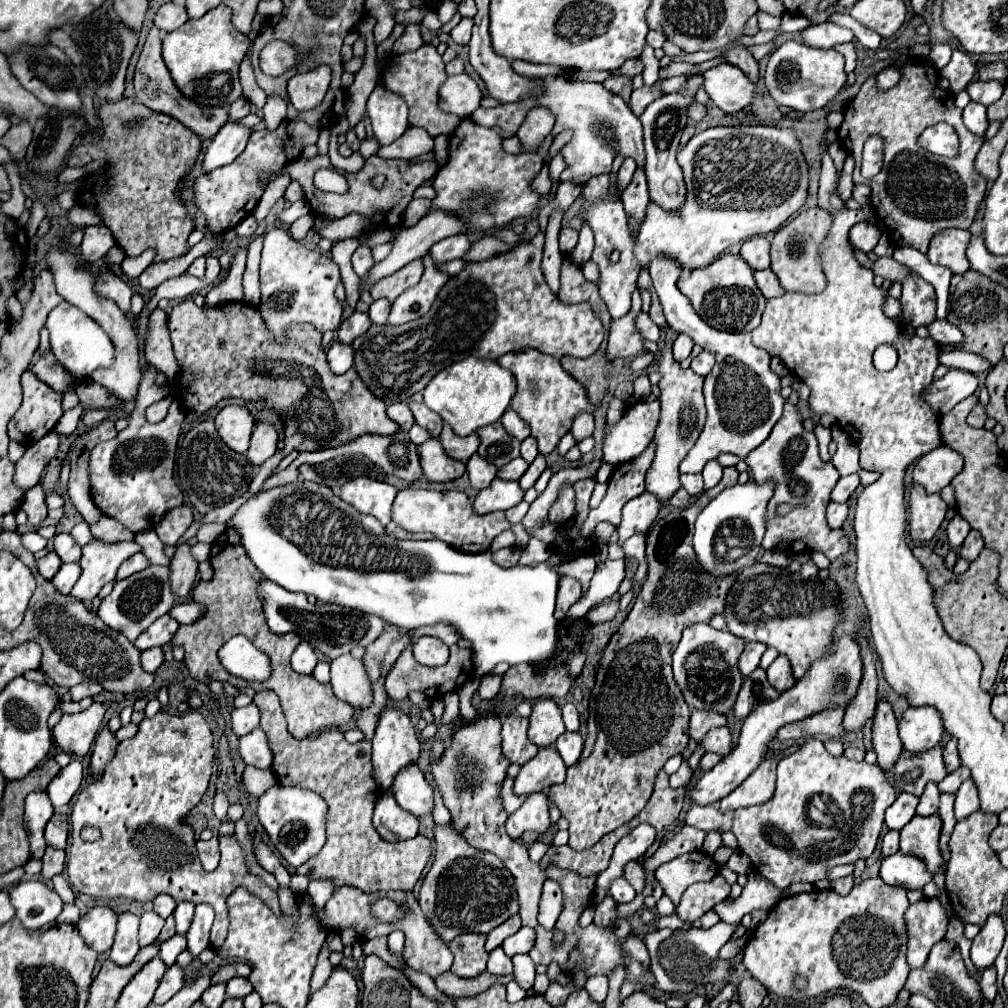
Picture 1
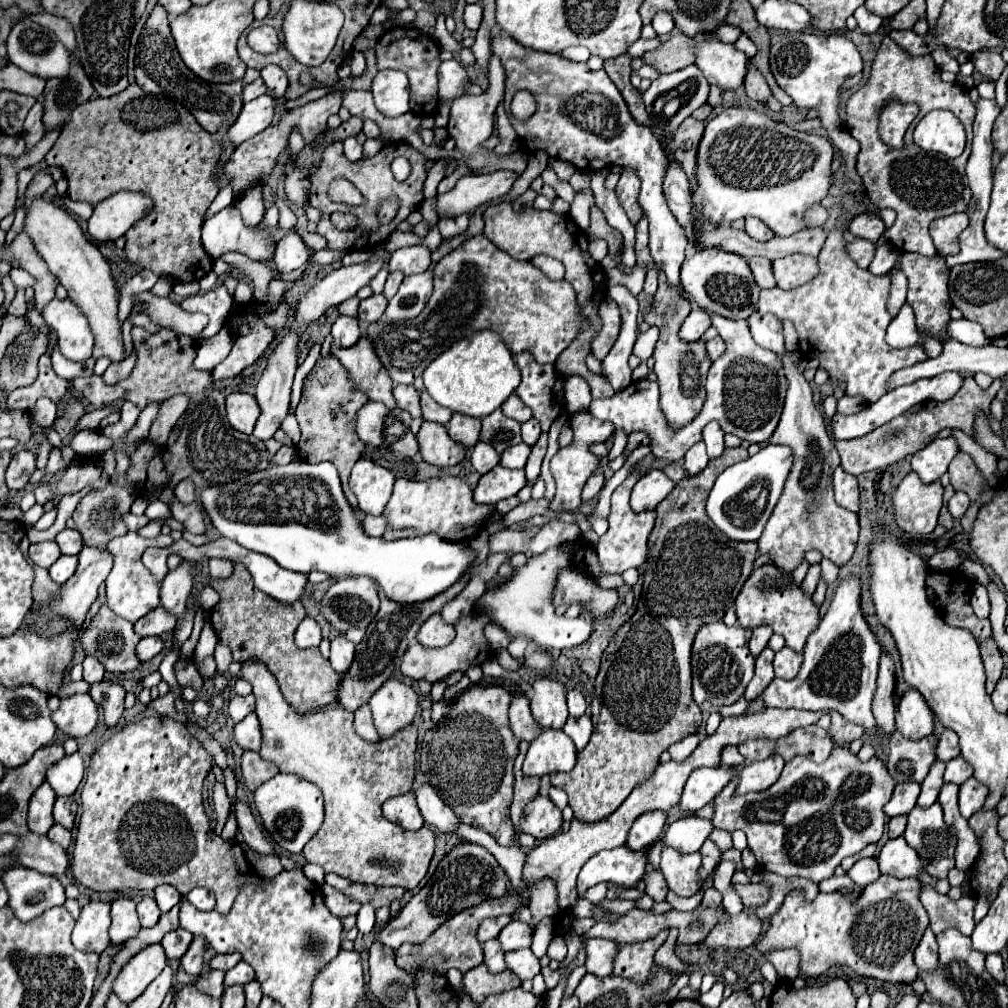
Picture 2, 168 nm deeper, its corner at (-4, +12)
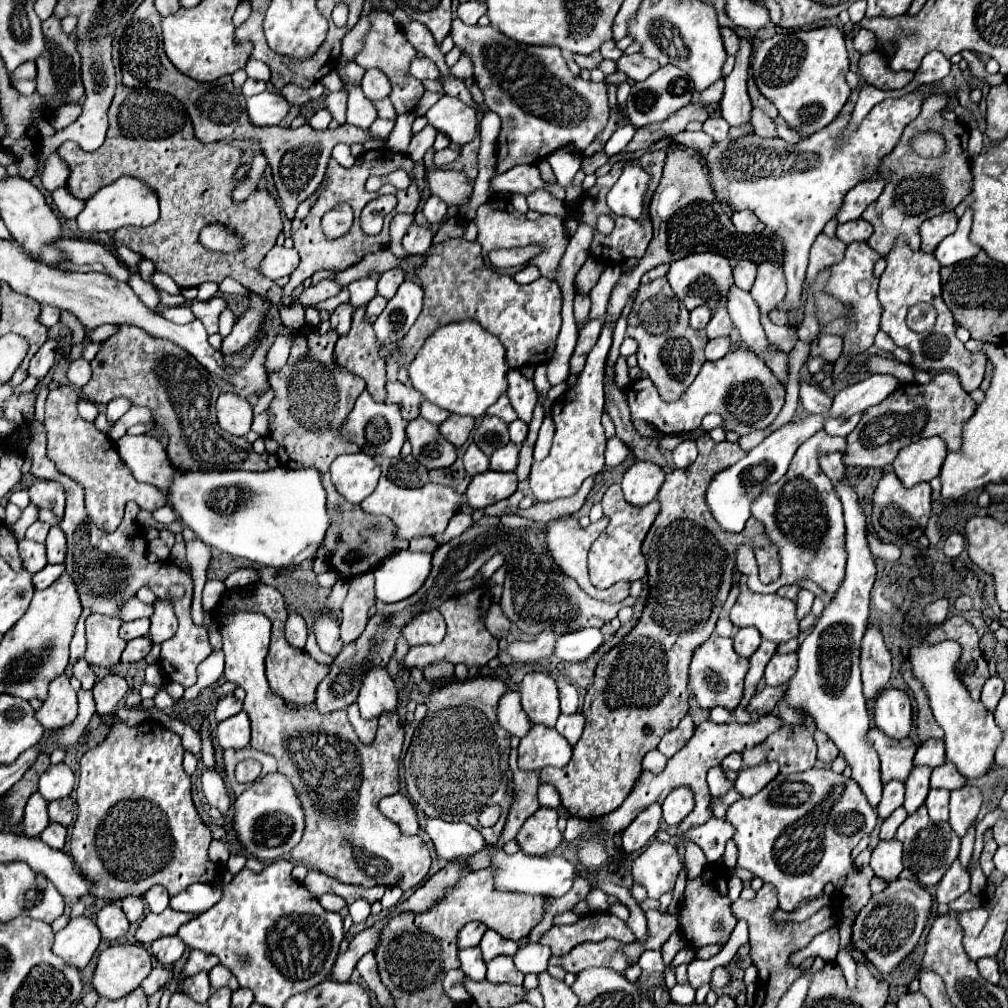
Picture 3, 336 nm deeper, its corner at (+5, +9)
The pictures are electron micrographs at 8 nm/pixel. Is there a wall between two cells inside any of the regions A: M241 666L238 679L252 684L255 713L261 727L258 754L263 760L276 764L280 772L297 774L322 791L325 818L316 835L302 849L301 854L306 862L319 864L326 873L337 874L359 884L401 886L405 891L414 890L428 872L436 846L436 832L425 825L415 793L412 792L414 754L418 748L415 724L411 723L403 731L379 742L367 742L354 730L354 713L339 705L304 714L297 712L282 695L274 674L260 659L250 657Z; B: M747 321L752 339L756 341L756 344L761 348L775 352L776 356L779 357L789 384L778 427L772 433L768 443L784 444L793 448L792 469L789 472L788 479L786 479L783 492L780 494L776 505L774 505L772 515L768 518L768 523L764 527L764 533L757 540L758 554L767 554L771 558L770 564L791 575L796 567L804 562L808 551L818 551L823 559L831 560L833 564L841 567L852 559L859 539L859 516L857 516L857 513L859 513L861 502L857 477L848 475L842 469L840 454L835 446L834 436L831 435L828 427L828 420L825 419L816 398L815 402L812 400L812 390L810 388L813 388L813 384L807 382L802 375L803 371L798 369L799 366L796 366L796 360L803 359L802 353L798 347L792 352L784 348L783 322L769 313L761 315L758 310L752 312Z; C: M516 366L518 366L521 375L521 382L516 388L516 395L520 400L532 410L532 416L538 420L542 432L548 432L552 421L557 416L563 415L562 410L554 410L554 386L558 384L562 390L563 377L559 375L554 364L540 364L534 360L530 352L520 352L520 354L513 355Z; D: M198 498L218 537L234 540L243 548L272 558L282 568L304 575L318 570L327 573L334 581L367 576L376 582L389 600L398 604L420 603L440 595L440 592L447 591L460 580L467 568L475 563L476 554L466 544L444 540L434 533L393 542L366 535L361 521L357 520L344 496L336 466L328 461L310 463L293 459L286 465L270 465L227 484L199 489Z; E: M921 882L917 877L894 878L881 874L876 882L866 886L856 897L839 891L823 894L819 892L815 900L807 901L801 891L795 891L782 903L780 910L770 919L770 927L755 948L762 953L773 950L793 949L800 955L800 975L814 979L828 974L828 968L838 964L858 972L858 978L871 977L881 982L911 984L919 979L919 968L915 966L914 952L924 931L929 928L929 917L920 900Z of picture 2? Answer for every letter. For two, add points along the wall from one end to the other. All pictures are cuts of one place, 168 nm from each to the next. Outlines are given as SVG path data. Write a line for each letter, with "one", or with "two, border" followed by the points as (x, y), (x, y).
A: two, border (411, 791), (387, 798), (381, 810), (388, 819), (406, 829), (414, 830), (425, 825)
B: two, border (840, 465), (832, 472), (834, 498), (842, 507), (856, 513)
C: one
D: one
E: one

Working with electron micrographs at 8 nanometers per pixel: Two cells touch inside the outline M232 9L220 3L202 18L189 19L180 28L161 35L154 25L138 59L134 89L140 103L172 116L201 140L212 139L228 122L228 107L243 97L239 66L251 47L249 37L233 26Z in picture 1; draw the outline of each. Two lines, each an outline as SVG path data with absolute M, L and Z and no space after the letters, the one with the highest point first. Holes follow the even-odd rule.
M220 3L202 18L189 19L180 28L162 36L162 59L174 85L185 98L198 105L228 108L243 97L239 66L251 42L233 26L231 16L232 9Z
M154 25L148 33L146 43L138 59L138 64L135 67L136 71L133 78L133 86L136 90L135 96L139 99L140 103L148 106L148 108L155 112L172 116L172 118L175 118L181 124L187 126L187 128L190 128L201 140L212 139L218 133L221 126L224 126L229 121L228 108L198 105L198 103L194 103L181 94L178 87L174 85L168 68L164 65L161 53L162 41L161 31Z

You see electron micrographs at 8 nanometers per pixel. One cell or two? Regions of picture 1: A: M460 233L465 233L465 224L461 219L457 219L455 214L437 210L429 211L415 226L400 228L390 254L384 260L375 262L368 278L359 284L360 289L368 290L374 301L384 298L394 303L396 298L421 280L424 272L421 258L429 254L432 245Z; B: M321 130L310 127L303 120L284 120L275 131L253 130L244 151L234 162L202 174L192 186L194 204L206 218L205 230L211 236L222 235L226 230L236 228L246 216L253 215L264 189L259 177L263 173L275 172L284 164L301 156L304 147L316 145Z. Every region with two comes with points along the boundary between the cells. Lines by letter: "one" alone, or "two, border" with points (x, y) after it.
A: two, border (420, 259), (412, 259), (389, 275), (378, 279), (369, 290)
B: one

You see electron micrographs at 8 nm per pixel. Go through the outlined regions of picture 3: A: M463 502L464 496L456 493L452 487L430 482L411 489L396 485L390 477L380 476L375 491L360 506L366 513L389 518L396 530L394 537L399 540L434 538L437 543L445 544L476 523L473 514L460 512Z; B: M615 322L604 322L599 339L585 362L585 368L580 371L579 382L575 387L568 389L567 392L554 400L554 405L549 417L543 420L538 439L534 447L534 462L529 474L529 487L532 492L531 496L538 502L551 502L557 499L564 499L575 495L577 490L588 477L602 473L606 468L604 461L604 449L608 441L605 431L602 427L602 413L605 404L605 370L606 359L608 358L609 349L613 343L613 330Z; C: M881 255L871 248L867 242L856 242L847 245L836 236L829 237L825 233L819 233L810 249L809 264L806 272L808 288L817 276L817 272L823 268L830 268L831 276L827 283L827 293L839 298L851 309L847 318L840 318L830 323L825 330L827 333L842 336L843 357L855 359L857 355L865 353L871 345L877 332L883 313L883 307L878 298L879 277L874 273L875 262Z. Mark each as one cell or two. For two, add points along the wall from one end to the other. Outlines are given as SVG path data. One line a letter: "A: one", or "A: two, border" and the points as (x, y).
A: two, border (459, 512), (449, 521), (447, 527), (442, 532), (433, 537)
B: two, border (549, 416), (554, 427), (550, 450), (542, 459), (534, 460)
C: two, border (847, 245), (841, 260), (830, 268)

